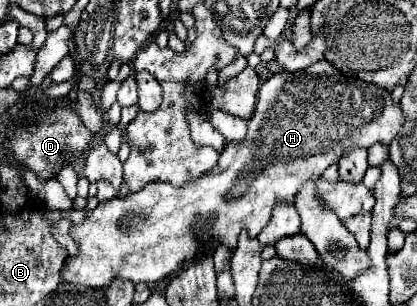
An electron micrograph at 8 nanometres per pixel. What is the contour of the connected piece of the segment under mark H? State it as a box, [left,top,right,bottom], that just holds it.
[63,59,401,289]

